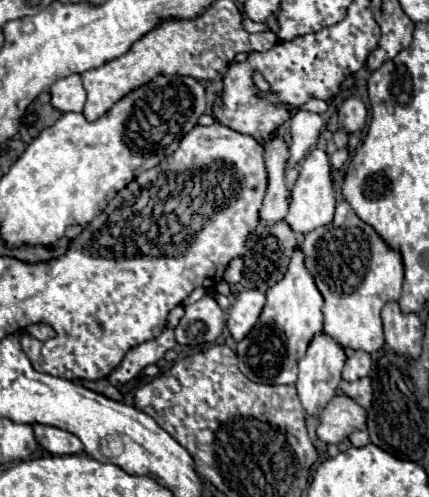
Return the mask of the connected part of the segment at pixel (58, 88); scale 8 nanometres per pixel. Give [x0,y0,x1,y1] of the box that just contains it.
[51,75,85,113]

